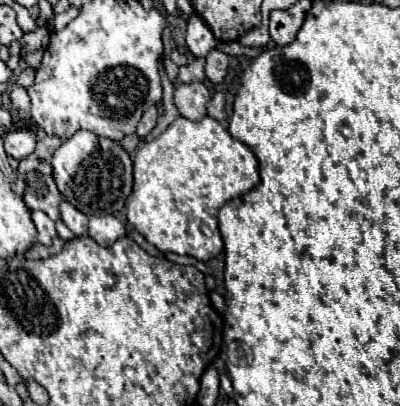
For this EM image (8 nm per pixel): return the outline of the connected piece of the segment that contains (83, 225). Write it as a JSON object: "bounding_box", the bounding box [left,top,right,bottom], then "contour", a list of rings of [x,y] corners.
{"bounding_box":[59,201,87,237],"contour":[[[61,201],[59,211],[63,211],[63,223],[79,237],[79,235],[87,235],[87,215],[81,213],[79,209],[75,209],[69,201]]]}

